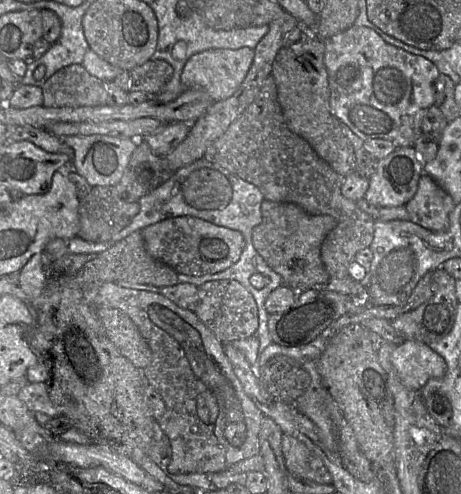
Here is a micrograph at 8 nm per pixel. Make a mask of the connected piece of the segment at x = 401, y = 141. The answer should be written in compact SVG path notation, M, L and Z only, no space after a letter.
M355 24L324 40L324 45L332 114L362 141L384 139L396 148L413 147L421 134L422 119L434 105L433 84L440 75L437 67L421 56L387 44L370 28Z

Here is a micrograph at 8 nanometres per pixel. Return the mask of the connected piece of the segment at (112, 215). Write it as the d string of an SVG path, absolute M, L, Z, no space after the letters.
M94 186L89 193L79 199L79 231L77 236L93 243L108 242L131 223L139 212L138 202L122 200L115 186Z

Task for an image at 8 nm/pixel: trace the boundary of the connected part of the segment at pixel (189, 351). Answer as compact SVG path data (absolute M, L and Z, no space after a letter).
M114 282L101 283L94 303L96 306L115 308L125 313L151 350L151 362L142 370L142 374L145 384L152 386L165 404L164 413L157 420L157 424L168 438L171 449L168 472L211 475L259 454L258 433L263 418L262 413L244 394L224 354L223 344L193 311L177 306L158 293L124 288Z

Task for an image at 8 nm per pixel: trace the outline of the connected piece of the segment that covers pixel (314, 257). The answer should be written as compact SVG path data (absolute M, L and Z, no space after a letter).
M263 199L262 220L252 230L252 244L264 262L281 276L283 285L296 292L324 285L329 280L320 257L320 248L327 234L336 226L329 215L311 215L294 203Z

